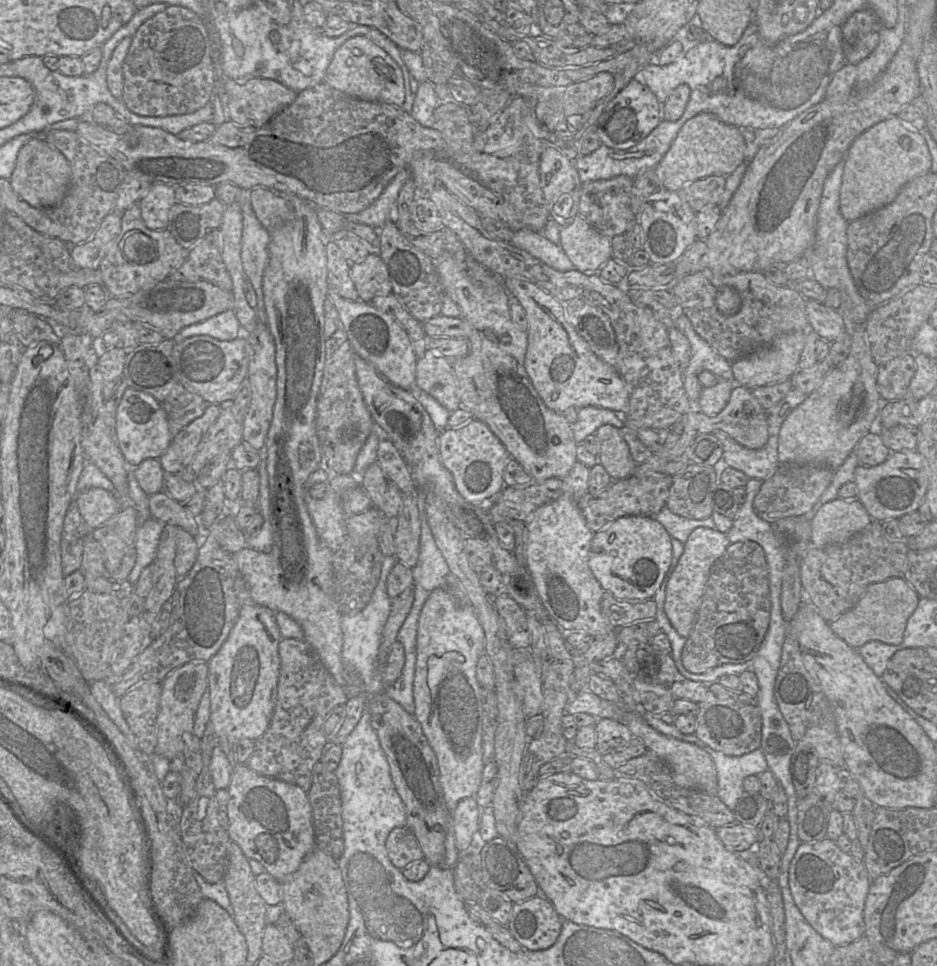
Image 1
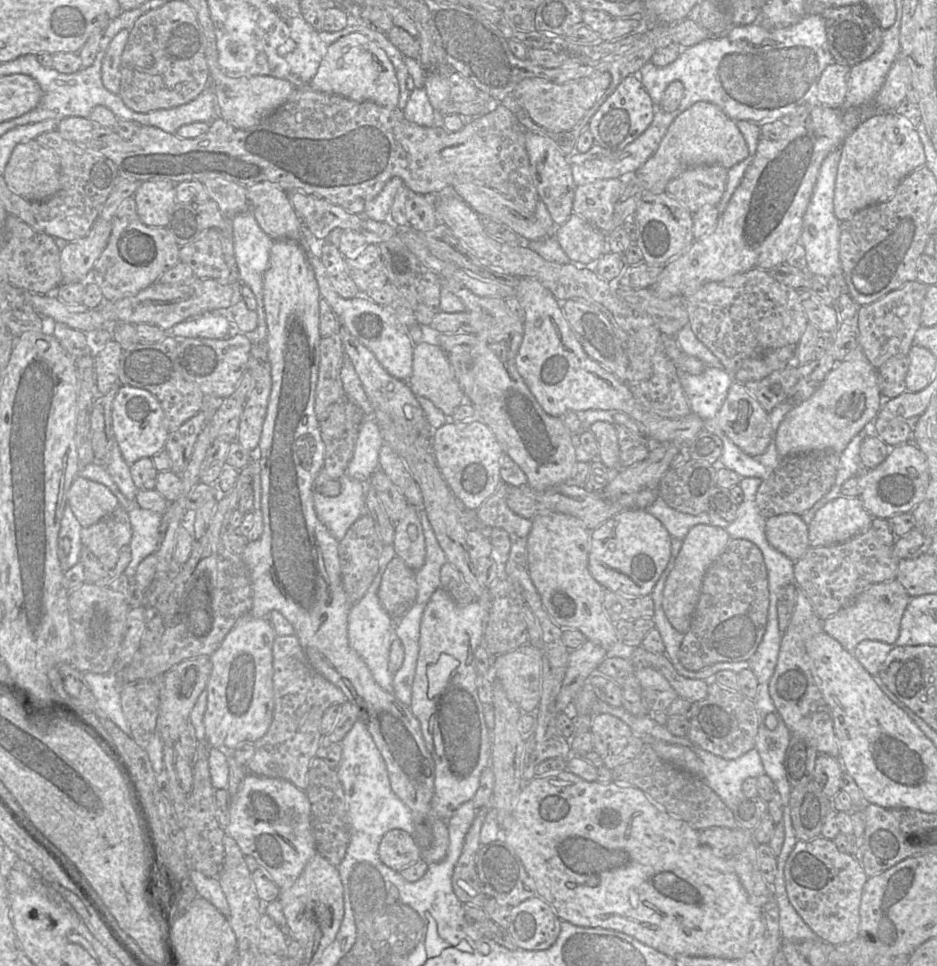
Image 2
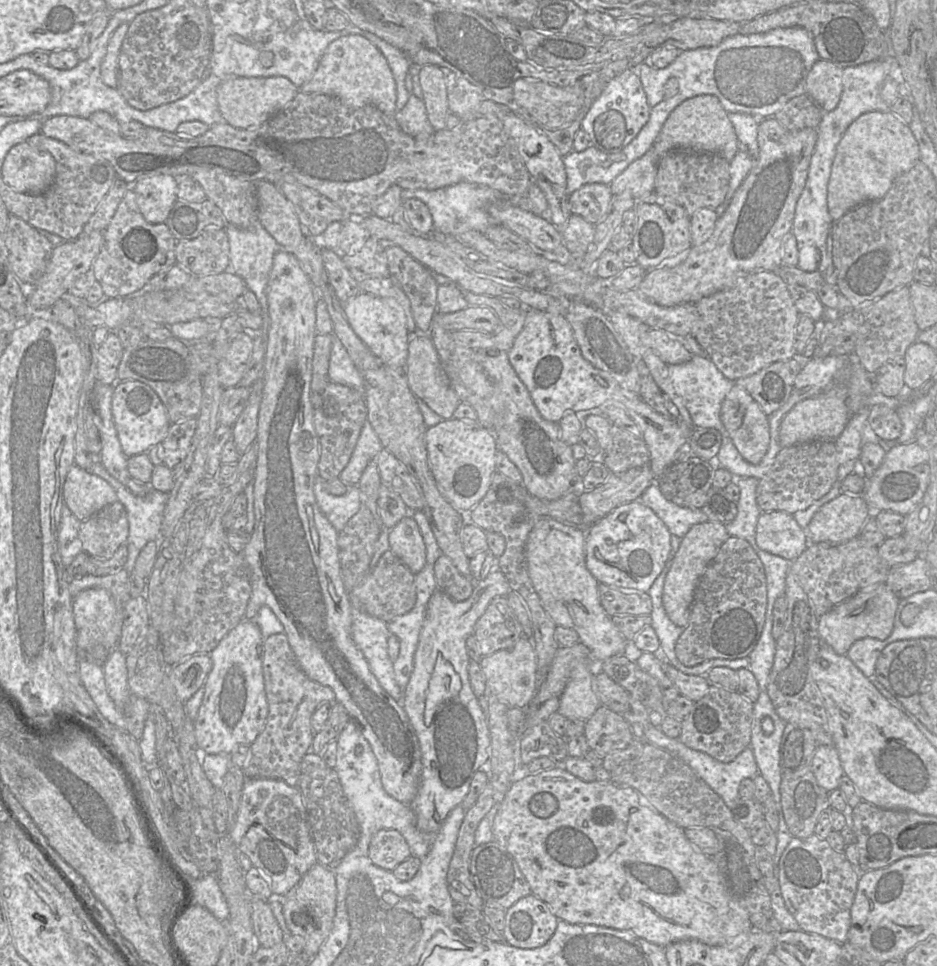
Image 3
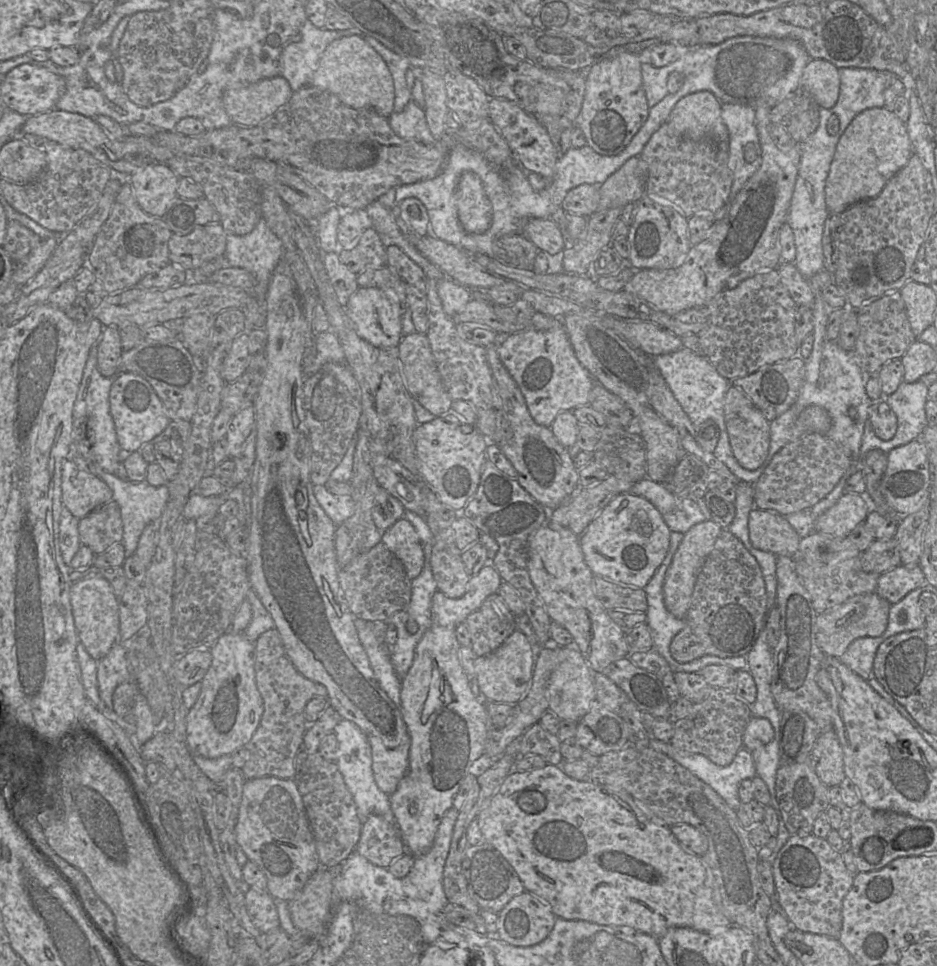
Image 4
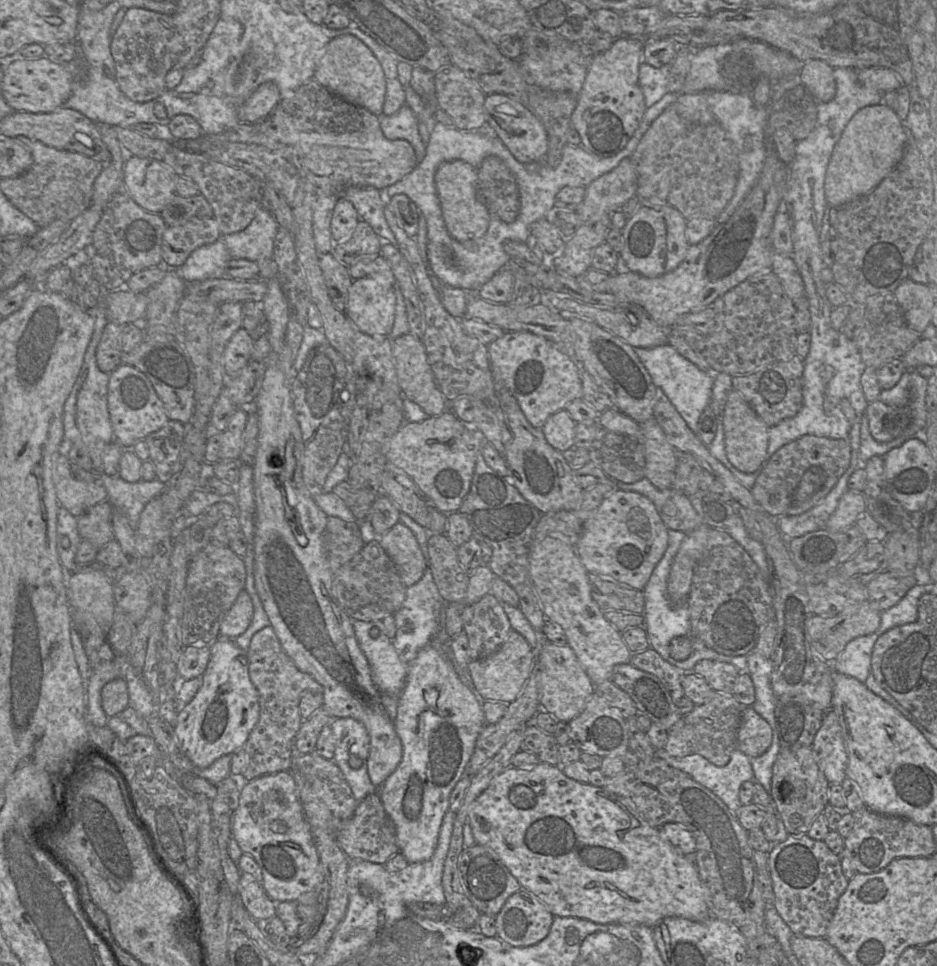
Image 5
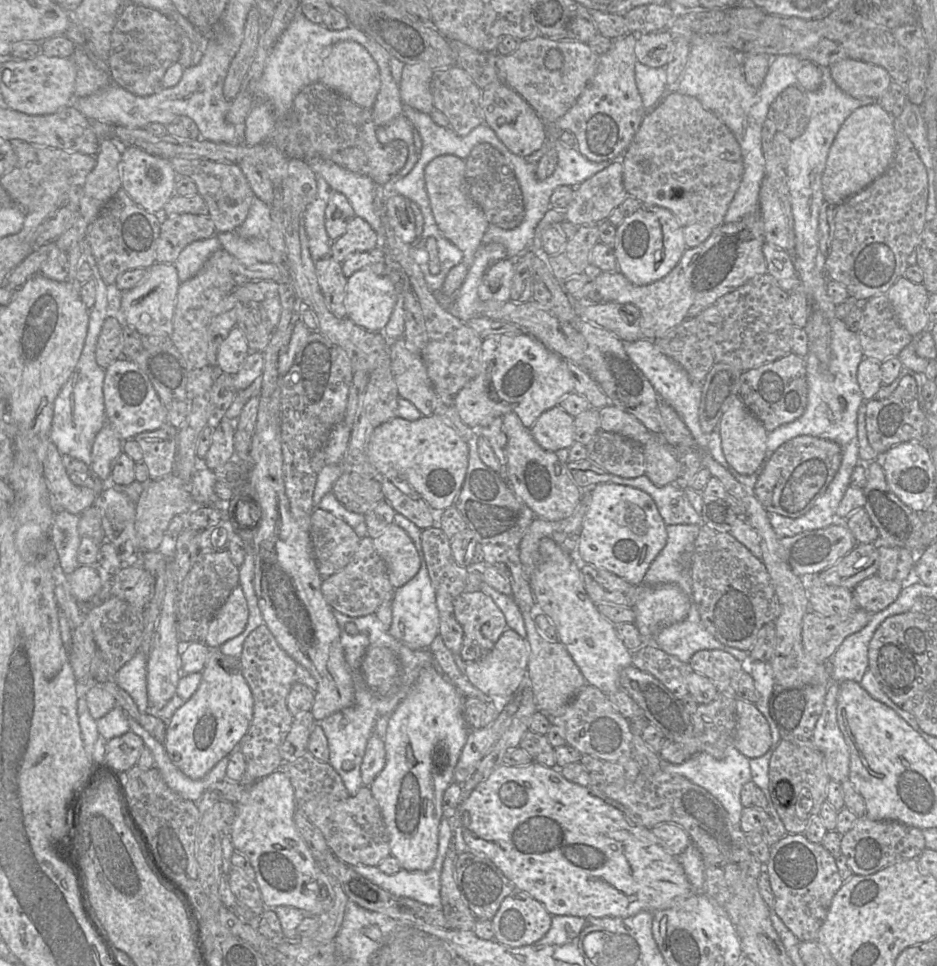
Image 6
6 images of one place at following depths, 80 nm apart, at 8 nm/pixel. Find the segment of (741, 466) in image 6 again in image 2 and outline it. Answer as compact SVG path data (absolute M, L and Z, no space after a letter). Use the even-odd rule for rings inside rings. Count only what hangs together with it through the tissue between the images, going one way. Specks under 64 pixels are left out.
M734 381L731 385L717 414L717 422L730 440L749 456L761 455L770 443L771 423L769 414L741 382Z

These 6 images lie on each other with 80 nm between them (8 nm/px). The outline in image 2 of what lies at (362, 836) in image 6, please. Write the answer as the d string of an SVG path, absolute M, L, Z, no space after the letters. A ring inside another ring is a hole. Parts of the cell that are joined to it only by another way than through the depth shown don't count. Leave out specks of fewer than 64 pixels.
M401 829L386 832L378 847L381 862L397 872L418 861L421 853L415 838Z

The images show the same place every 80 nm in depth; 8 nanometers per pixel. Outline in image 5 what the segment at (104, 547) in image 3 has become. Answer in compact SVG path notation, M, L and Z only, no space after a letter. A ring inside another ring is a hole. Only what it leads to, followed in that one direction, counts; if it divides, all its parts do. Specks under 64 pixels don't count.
M109 501L87 509L78 518L78 532L82 540L88 540L98 549L115 540L112 527L113 506Z

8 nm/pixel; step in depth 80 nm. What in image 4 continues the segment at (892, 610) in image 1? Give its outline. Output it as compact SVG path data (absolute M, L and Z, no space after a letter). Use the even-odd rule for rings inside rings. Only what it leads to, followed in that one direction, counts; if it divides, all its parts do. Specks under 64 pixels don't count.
M876 592L854 595L842 604L817 615L816 639L819 648L828 656L839 658L856 639L881 636L888 622L891 603Z

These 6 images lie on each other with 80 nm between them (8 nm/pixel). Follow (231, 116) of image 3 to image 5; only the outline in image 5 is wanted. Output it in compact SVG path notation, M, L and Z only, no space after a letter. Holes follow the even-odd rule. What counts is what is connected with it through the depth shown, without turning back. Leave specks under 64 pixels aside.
M265 82L246 99L238 109L240 123L256 123L264 120L281 101L280 91L274 82Z

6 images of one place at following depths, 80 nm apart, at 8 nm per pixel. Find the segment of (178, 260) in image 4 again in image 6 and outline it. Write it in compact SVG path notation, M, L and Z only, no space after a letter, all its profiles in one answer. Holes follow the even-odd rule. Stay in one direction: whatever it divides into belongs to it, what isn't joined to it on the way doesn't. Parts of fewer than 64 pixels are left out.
M177 214L162 217L156 261L174 264L181 251L194 241L215 236L215 224L209 215Z

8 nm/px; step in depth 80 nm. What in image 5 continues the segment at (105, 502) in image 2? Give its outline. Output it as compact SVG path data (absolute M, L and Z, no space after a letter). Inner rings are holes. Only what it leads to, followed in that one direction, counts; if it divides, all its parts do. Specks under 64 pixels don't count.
M60 452L53 458L52 480L60 507L77 519L90 507L108 499L103 486L76 479L67 457Z

